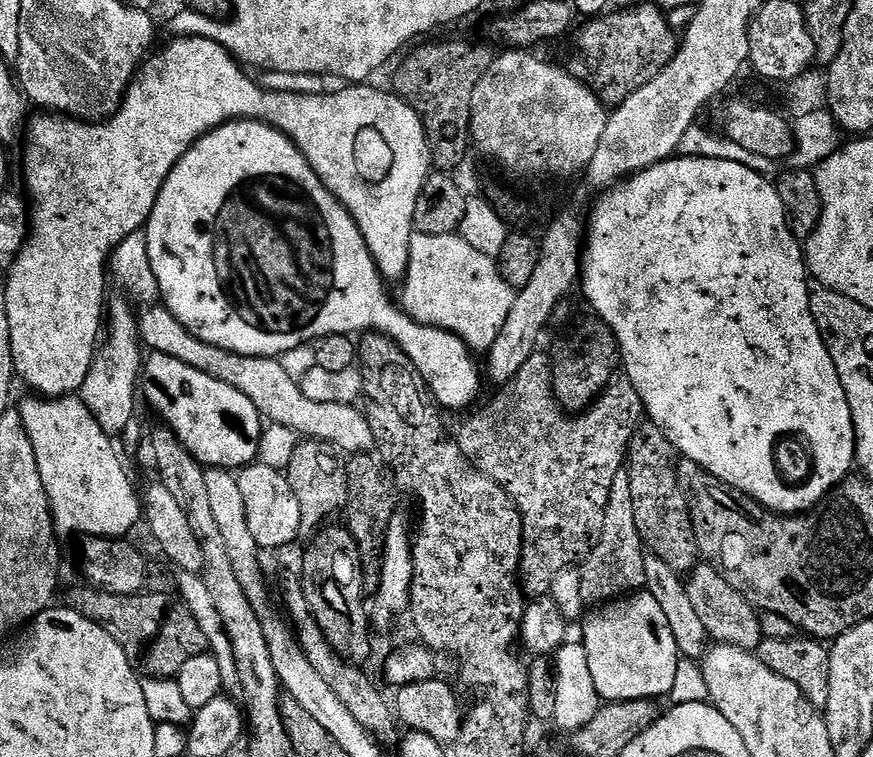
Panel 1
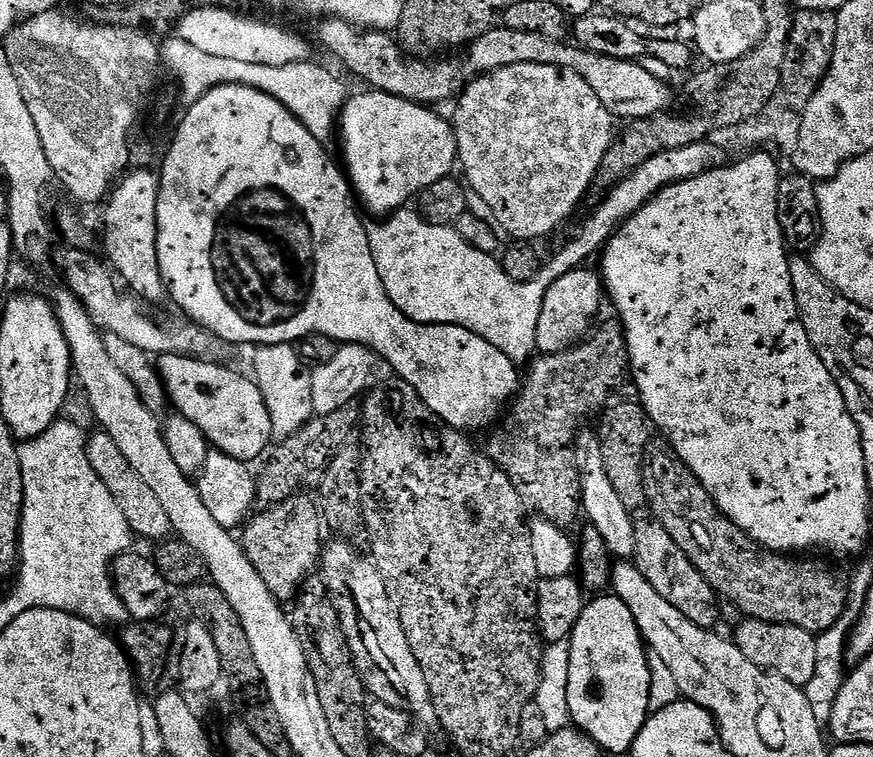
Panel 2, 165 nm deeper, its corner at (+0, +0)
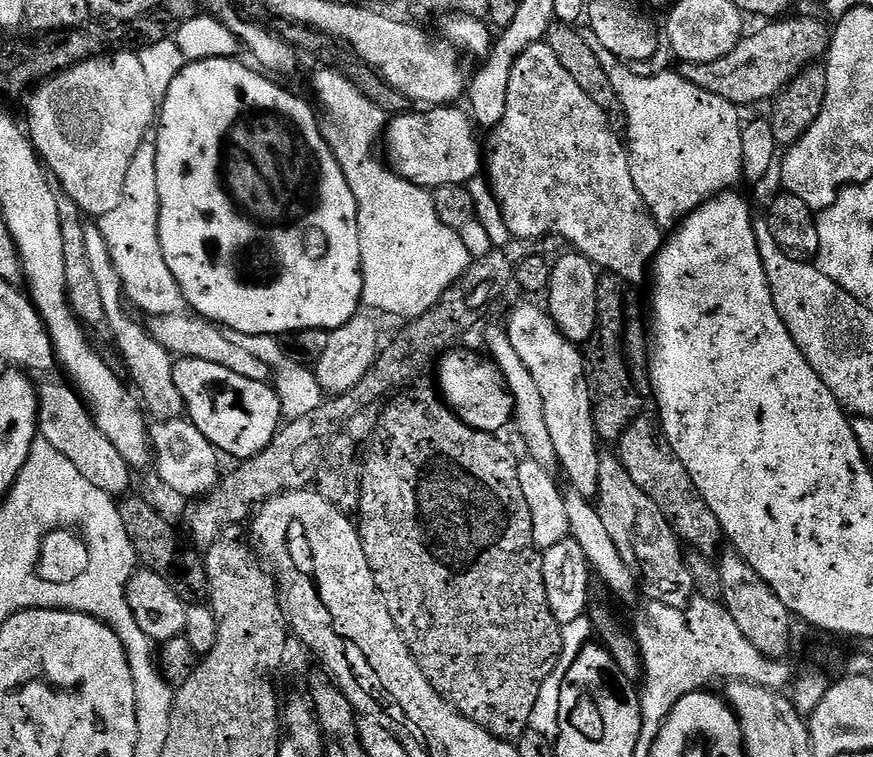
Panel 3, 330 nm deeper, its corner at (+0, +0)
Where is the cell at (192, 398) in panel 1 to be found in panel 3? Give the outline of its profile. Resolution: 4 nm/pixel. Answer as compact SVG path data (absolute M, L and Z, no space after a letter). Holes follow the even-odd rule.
M185 359L182 364L182 391L191 419L225 457L249 460L272 445L282 427L282 403L271 383L244 378L226 366L205 360Z

